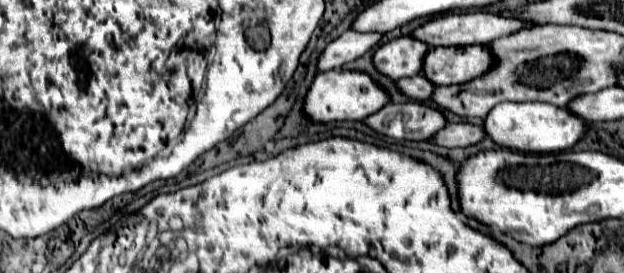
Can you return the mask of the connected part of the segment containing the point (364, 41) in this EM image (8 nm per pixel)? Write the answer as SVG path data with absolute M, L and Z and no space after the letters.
M348 30L342 36L338 36L332 44L326 46L322 56L318 58L318 70L332 70L340 68L346 62L352 62L360 56L364 56L372 46L380 42L382 34L378 32L354 32Z

